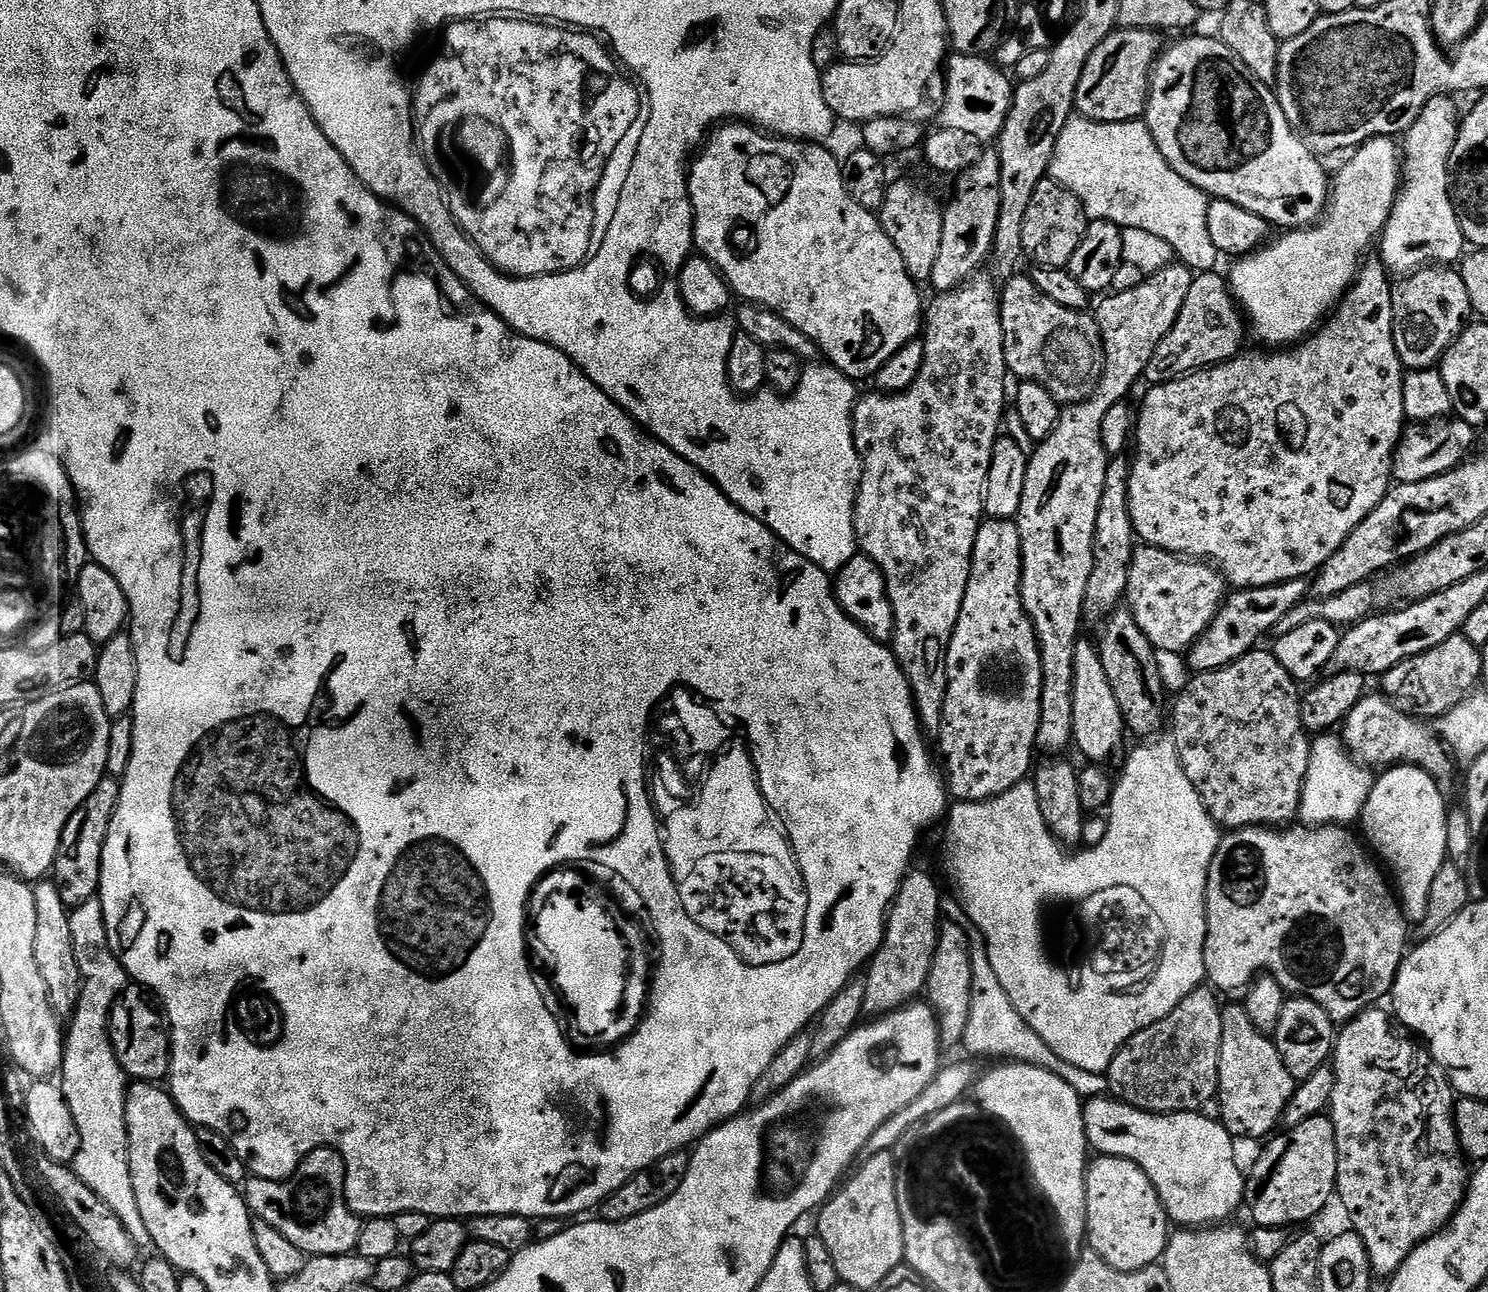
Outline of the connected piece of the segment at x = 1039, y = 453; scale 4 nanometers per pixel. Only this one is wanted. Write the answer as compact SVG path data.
M1173 262L1153 276L1144 276L1141 284L1124 288L1121 292L1113 291L1101 299L1105 300L1094 311L1094 319L1100 332L1100 346L1104 350L1104 369L1098 377L1094 394L1081 404L1067 405L1061 411L1052 433L1039 441L1035 445L1036 453L1033 451L1028 457L1022 506L1018 506L1014 519L1020 535L1020 597L1024 612L1032 619L1042 658L1042 710L1038 718L1036 747L1041 753L1048 752L1044 754L1063 753L1060 751L1073 743L1074 650L1082 636L1080 624L1085 623L1086 582L1090 578L1090 570L1094 568L1094 522L1098 522L1098 502L1102 502L1106 470L1110 463L1108 451L1102 446L1102 418L1106 418L1106 410L1110 410L1110 406L1125 403L1129 399L1128 391L1136 383L1141 383L1150 358L1154 358L1154 350L1158 350L1158 342L1170 334L1170 326L1174 326L1178 318L1182 302L1186 302L1186 294L1190 294L1193 275L1187 264Z

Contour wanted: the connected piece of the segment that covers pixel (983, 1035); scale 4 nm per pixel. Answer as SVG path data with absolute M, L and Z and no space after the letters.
M957 899L945 903L945 915L955 920L962 926L967 934L968 953L971 956L971 1006L970 1015L966 1022L966 1030L963 1031L963 1038L960 1041L962 1047L974 1056L1000 1056L1004 1060L1017 1063L1024 1063L1050 1071L1058 1075L1072 1090L1078 1093L1083 1099L1089 1100L1094 1097L1107 1095L1108 1078L1105 1073L1081 1070L1078 1066L1073 1066L1070 1062L1063 1062L1062 1058L1055 1054L1046 1046L1046 1042L1035 1034L1030 1026L1016 1010L1013 1004L1006 997L1006 992L1002 984L998 981L998 976L994 974L993 967L990 966L988 951L986 950L984 936L974 926L964 908Z

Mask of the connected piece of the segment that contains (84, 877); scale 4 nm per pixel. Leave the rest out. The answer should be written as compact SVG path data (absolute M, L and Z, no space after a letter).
M105 775L94 794L85 802L82 811L74 813L64 831L60 854L56 858L54 883L60 889L62 902L69 910L82 906L87 900L97 899L102 878L104 840L108 837L116 813L116 803L120 800L120 785L121 781L115 775Z

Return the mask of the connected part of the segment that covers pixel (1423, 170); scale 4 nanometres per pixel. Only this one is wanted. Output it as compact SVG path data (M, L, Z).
M1448 94L1432 97L1402 136L1402 183L1396 193L1390 218L1378 237L1378 259L1396 278L1411 276L1420 268L1429 266L1455 265L1466 252L1466 241L1460 229L1458 214L1454 210L1452 196L1448 193L1448 159L1458 131L1458 112L1456 116L1456 104L1452 100L1455 99Z

